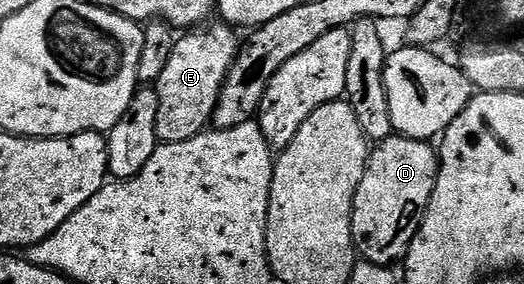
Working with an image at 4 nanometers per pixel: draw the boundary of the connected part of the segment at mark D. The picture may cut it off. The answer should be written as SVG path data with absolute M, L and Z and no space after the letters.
M394 133L375 144L352 206L352 236L361 260L384 266L403 260L422 225L439 172L440 157L431 142Z

